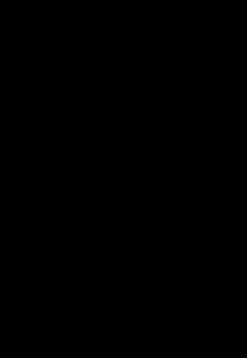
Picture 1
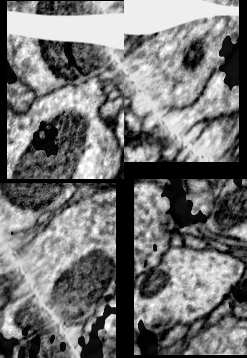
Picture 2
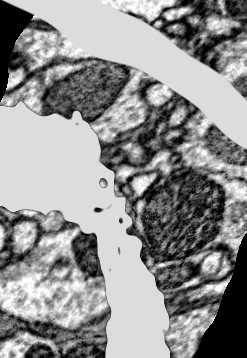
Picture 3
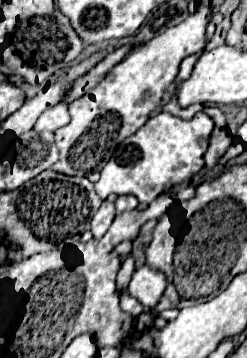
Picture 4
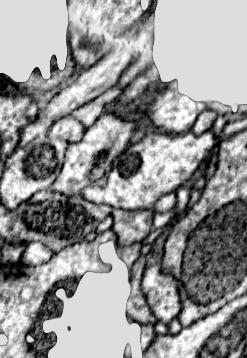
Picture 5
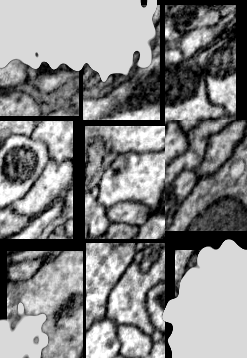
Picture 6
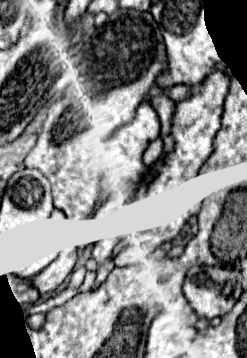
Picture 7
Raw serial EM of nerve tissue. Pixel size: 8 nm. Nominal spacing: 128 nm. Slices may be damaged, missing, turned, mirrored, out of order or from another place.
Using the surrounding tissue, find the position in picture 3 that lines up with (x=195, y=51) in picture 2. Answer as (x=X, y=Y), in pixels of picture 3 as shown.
(x=79, y=98)

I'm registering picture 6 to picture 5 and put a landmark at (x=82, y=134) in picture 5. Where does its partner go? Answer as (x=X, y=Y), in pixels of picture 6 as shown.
(x=64, y=131)

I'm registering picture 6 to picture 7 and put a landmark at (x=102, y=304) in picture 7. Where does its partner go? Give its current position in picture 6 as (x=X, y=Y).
(x=66, y=286)

